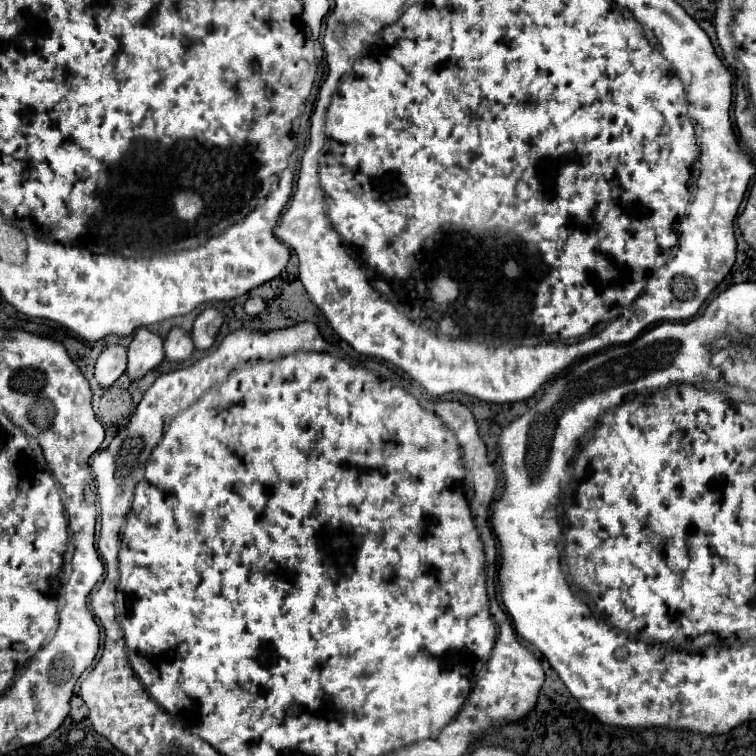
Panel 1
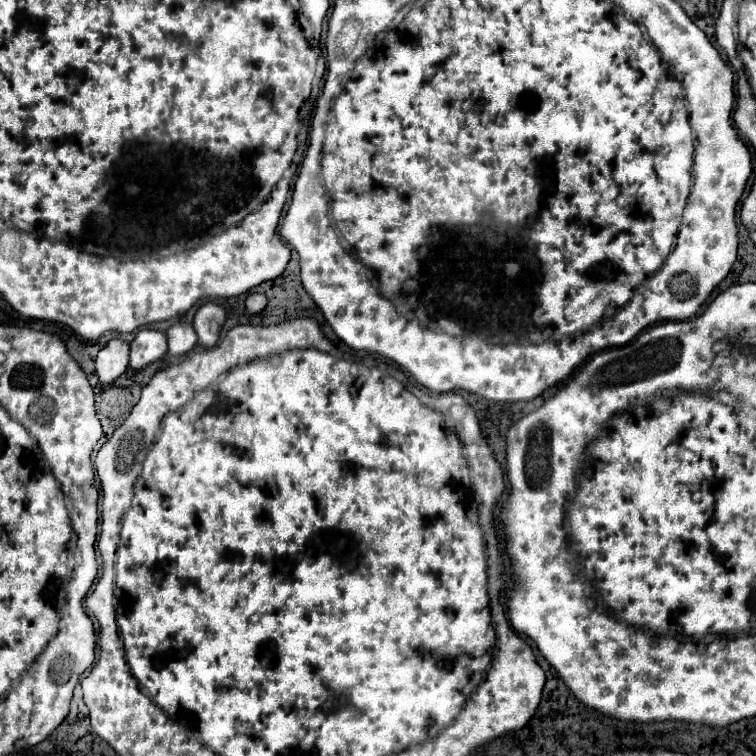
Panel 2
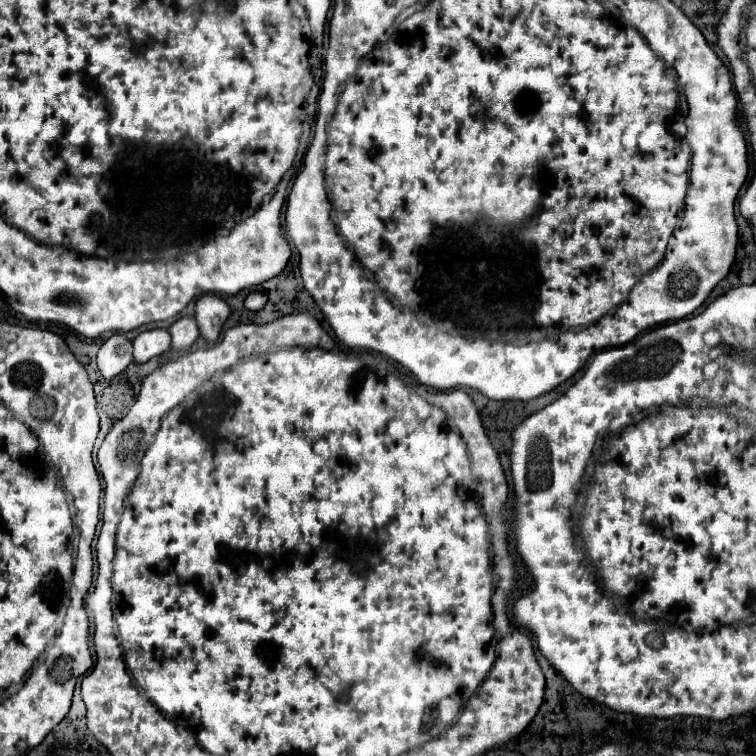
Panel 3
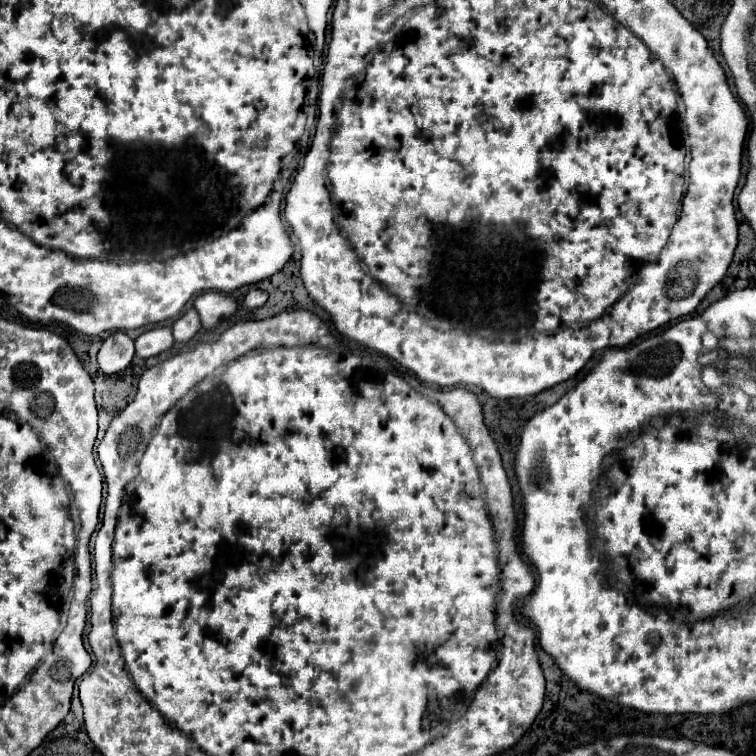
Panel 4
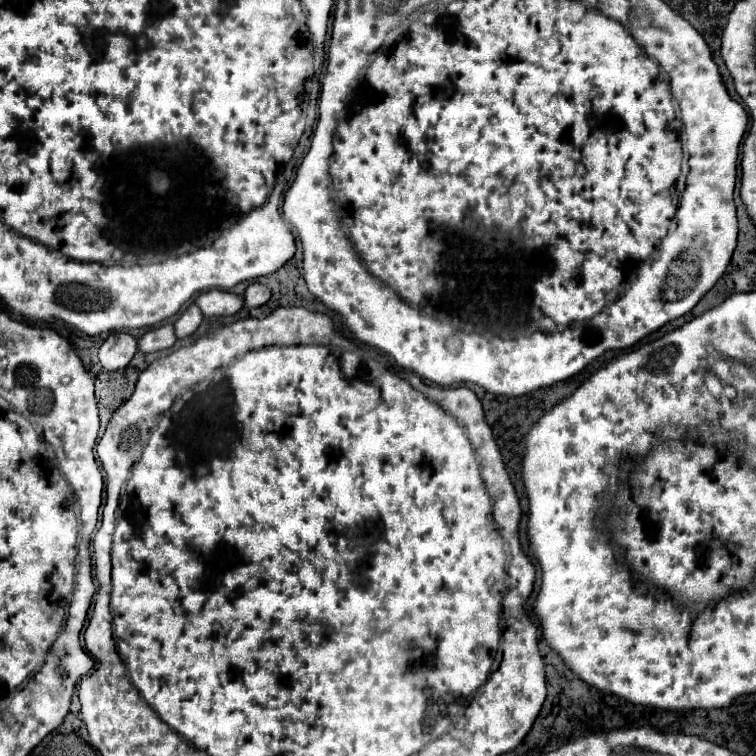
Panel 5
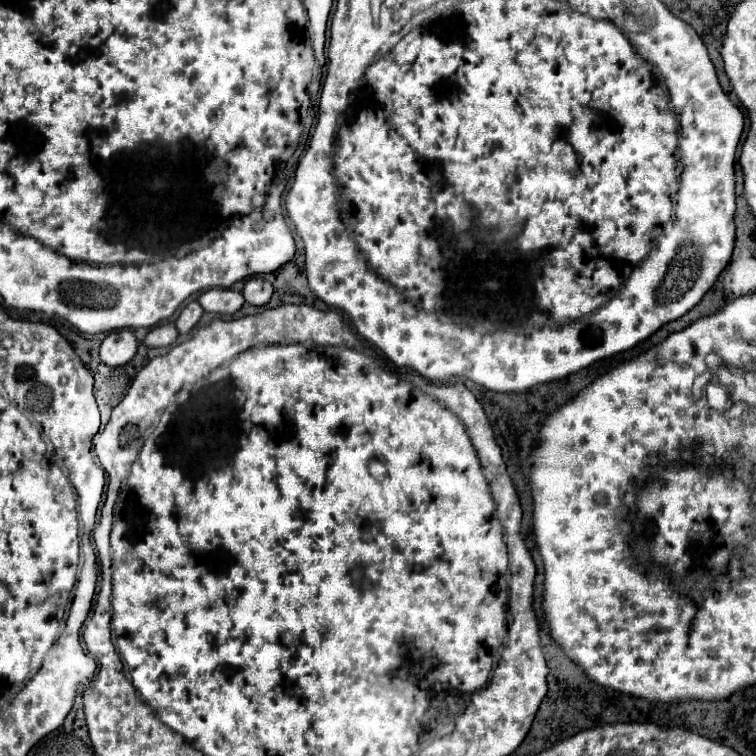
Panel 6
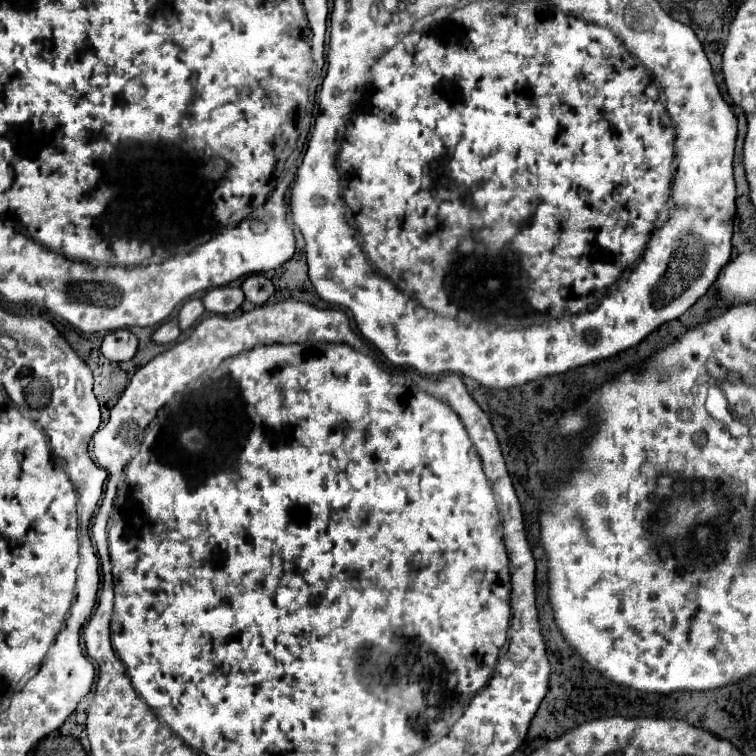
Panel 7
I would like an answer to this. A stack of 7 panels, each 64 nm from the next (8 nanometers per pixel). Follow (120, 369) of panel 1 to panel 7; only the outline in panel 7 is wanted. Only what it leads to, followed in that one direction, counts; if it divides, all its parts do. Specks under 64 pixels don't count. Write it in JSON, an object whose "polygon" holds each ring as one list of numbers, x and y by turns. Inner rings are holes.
{"polygon":[[114,330,104,336,100,352,110,362,126,362,132,360,136,348,138,348,138,338,130,330]]}

